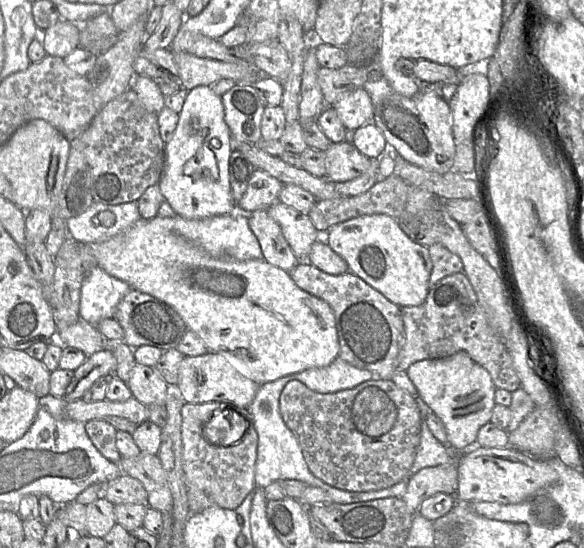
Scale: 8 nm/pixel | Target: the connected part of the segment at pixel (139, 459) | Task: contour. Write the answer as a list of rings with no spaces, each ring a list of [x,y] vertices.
[[[141,452],[135,458],[121,458],[119,465],[122,472],[141,482],[148,494],[147,505],[160,512],[170,512],[173,510],[173,497],[165,471],[162,467],[158,455],[152,455]]]

